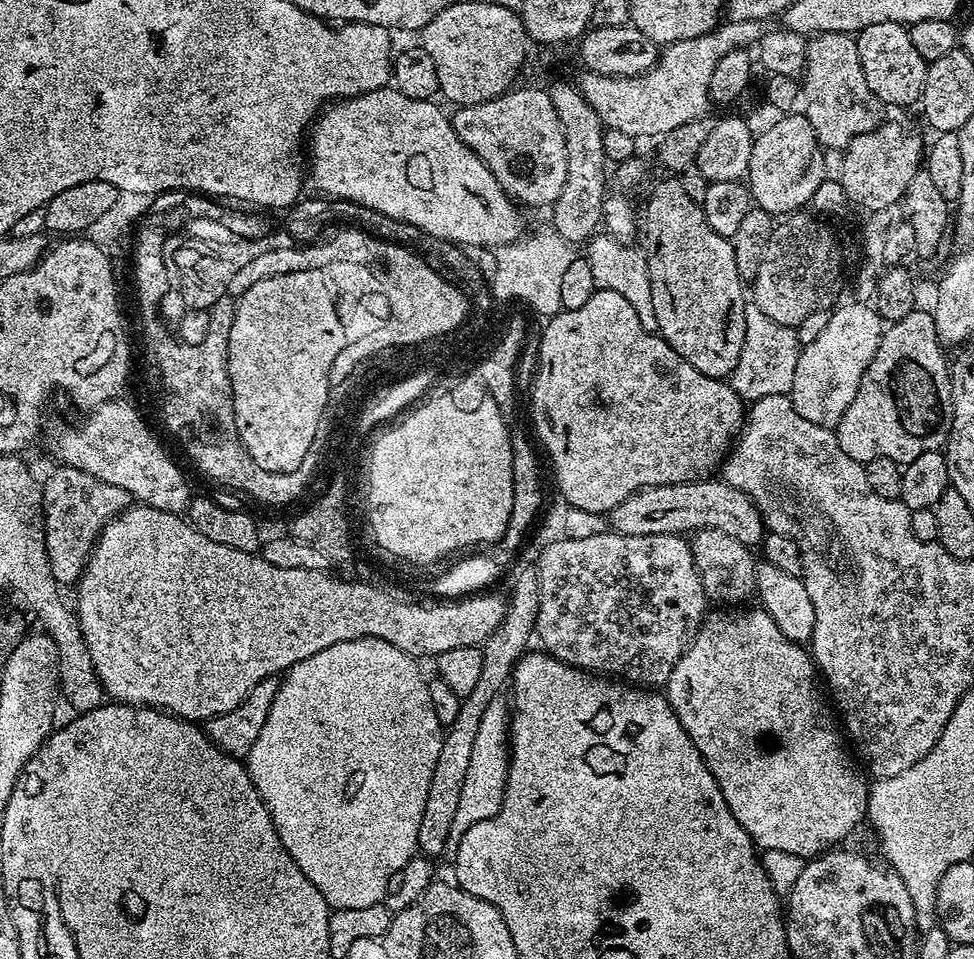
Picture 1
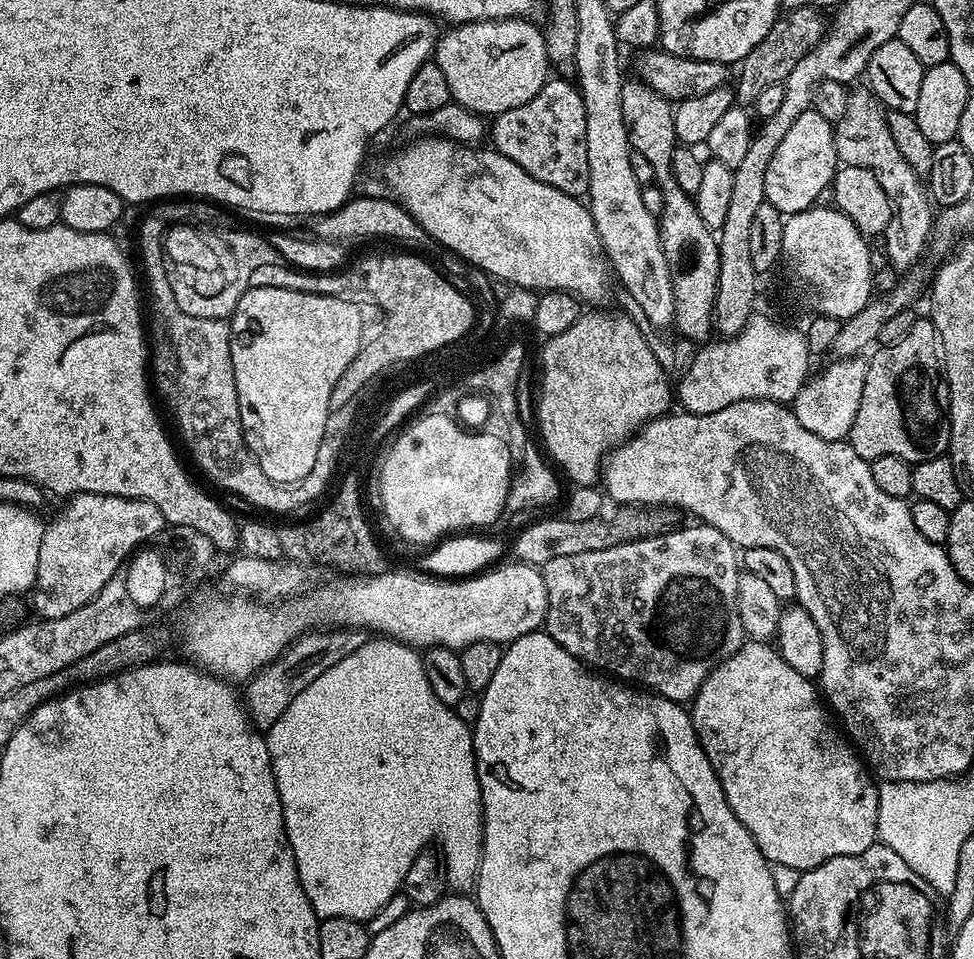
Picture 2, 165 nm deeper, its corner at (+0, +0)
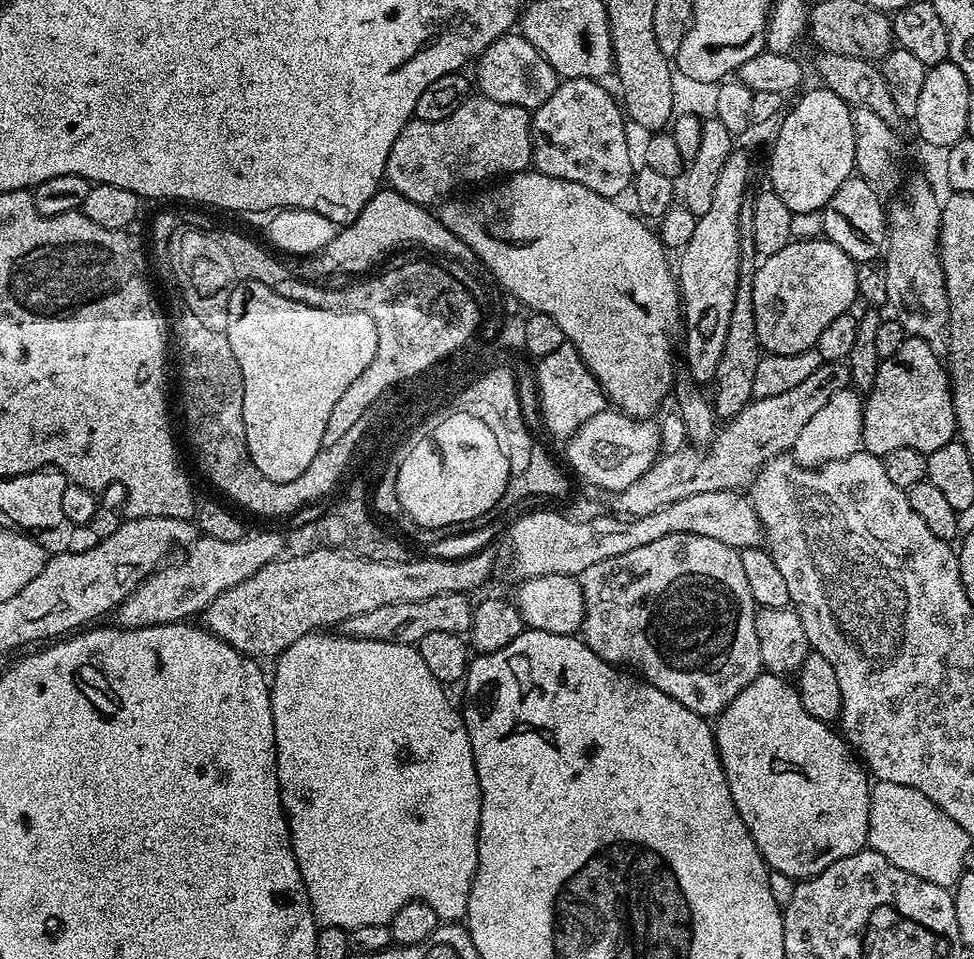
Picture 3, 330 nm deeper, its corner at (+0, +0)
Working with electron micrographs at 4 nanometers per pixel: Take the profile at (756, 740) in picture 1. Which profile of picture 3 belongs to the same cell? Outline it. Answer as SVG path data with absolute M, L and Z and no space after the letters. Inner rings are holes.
M767 670L761 671L760 675L754 678L754 682L750 682L750 686L746 686L730 702L730 706L726 706L723 712L715 717L714 735L716 749L720 755L720 765L726 774L726 782L730 786L730 798L734 798L734 806L738 810L738 814L750 834L750 838L754 838L762 858L768 863L771 871L778 874L786 874L791 880L799 882L808 880L822 870L826 870L826 866L830 866L838 858L850 858L850 854L858 854L865 851L868 843L868 815L870 814L872 789L870 787L869 773L858 759L852 745L844 739L837 729L835 732L835 727L829 726L827 723L808 714L800 701L797 685L792 682L787 684L784 680L787 679L783 675Z

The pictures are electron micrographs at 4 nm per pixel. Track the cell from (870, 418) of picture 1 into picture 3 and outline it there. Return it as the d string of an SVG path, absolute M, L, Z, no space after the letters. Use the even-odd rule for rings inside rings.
M905 335L902 346L880 361L872 391L864 400L864 425L862 426L863 451L883 457L890 450L918 450L930 453L946 446L956 436L956 419L952 405L952 386L948 379L945 361L922 338Z

